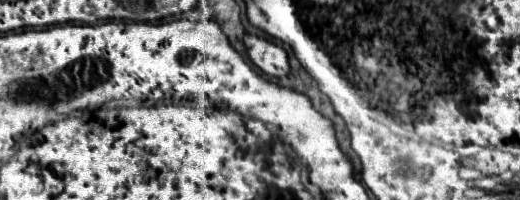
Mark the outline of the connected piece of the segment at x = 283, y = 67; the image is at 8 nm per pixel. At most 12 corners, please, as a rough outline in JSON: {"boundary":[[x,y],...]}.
{"boundary":[[257,35],[243,39],[249,59],[269,77],[287,77],[283,47]]}

